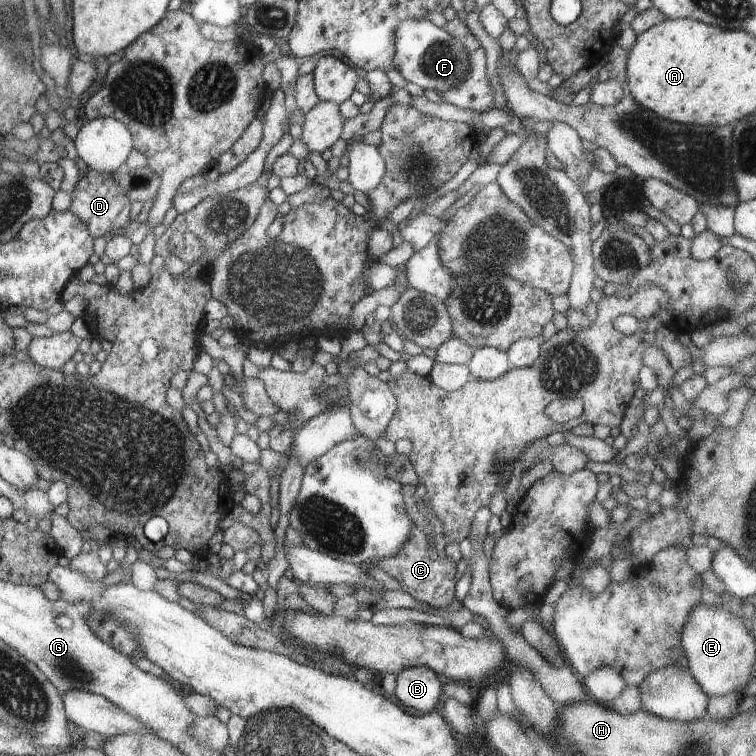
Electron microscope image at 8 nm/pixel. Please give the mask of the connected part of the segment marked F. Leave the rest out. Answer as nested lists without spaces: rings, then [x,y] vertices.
[[[411,19],[398,28],[395,56],[395,68],[412,84],[425,90],[444,93],[465,80],[471,72],[466,48],[443,27],[438,28],[428,19]]]

